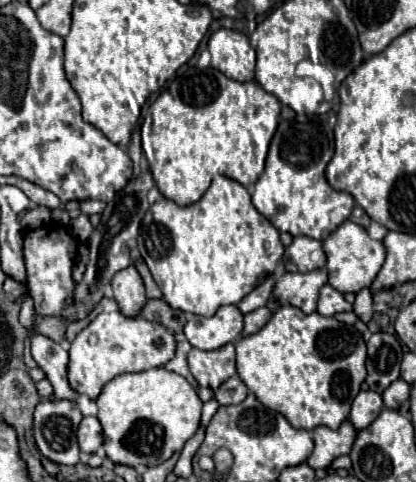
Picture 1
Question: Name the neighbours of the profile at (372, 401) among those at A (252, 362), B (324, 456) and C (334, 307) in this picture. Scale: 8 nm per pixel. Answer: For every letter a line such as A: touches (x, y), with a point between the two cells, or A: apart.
A: touches (352, 403)
B: touches (353, 424)
C: apart

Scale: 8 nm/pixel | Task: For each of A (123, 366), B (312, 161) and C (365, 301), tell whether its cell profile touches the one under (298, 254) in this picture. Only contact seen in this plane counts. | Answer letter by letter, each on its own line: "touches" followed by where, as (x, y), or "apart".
A: apart
B: touches (309, 236)
C: apart

